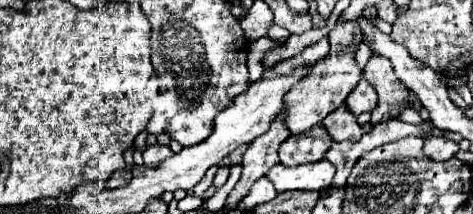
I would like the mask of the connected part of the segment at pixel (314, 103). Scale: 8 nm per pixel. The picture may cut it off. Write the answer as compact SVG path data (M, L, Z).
M338 20L336 26L330 30L328 40L330 40L328 56L318 60L312 66L312 70L300 82L296 82L288 90L288 94L284 96L284 102L288 106L286 124L292 130L292 134L300 134L300 132L312 128L314 124L322 122L330 112L334 112L338 106L344 104L346 96L352 92L352 88L362 78L362 70L360 70L360 66L354 60L356 48L362 42L360 24L358 22L342 22L342 20Z

